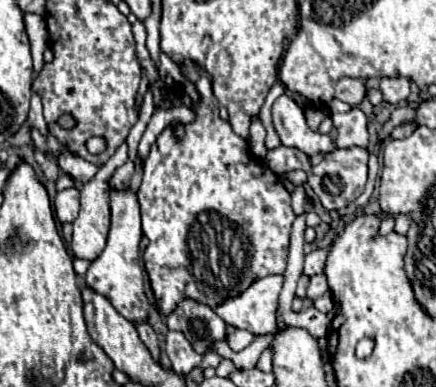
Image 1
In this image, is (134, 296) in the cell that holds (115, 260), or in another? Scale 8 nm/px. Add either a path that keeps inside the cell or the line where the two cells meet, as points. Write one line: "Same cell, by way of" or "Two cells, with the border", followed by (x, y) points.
Same cell, by way of (120, 280)

